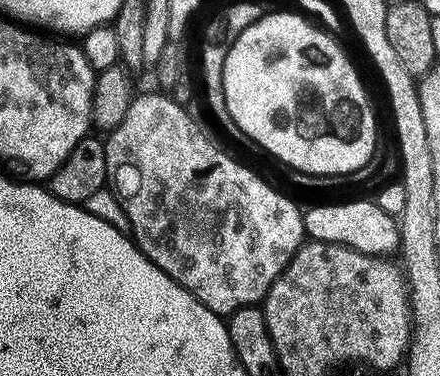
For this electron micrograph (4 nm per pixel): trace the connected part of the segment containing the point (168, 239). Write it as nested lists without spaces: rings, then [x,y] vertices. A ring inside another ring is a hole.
[[[163,92],[157,94],[143,94],[132,97],[129,104],[129,112],[121,124],[117,124],[115,130],[110,131],[105,138],[105,164],[107,165],[107,180],[110,189],[115,191],[117,200],[125,212],[125,216],[131,225],[130,237],[133,239],[139,251],[144,254],[161,272],[165,272],[185,292],[189,292],[205,308],[209,308],[214,314],[230,316],[237,308],[246,306],[259,306],[271,285],[281,276],[281,272],[289,264],[291,257],[299,251],[299,247],[305,241],[303,228],[304,211],[291,198],[286,198],[279,190],[274,190],[259,174],[254,174],[247,166],[242,166],[235,158],[230,158],[223,150],[218,150],[205,135],[199,131],[199,126],[187,115],[183,106],[178,106]]]

